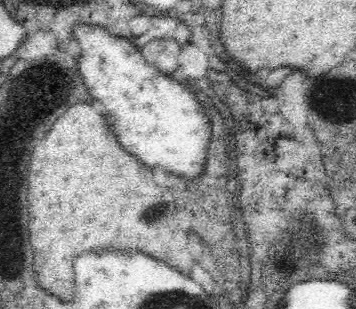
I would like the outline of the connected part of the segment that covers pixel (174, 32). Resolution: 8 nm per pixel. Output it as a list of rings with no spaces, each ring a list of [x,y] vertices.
[[[157,16],[157,20],[148,22],[145,32],[138,33],[131,41],[141,50],[153,39],[173,39],[180,45],[193,41],[187,25],[179,22],[177,18],[169,18],[169,16],[161,16],[161,18]]]

